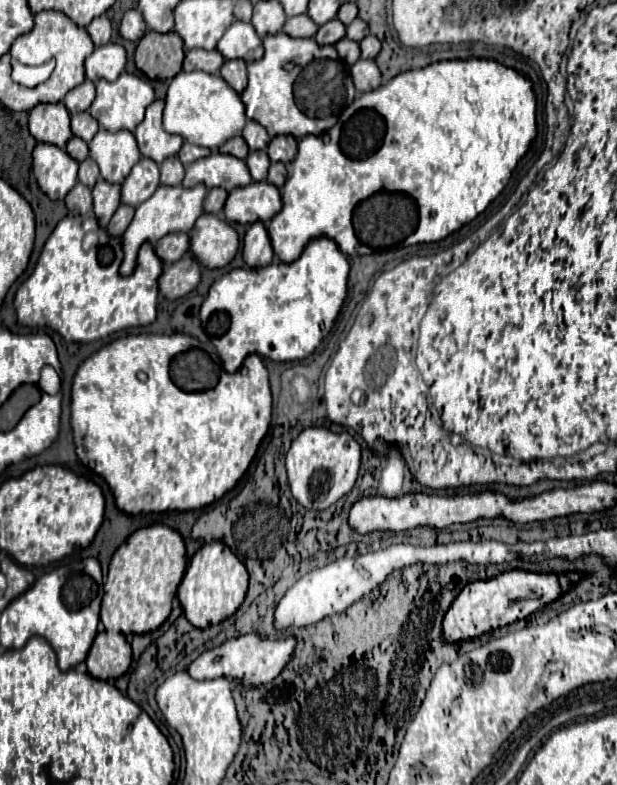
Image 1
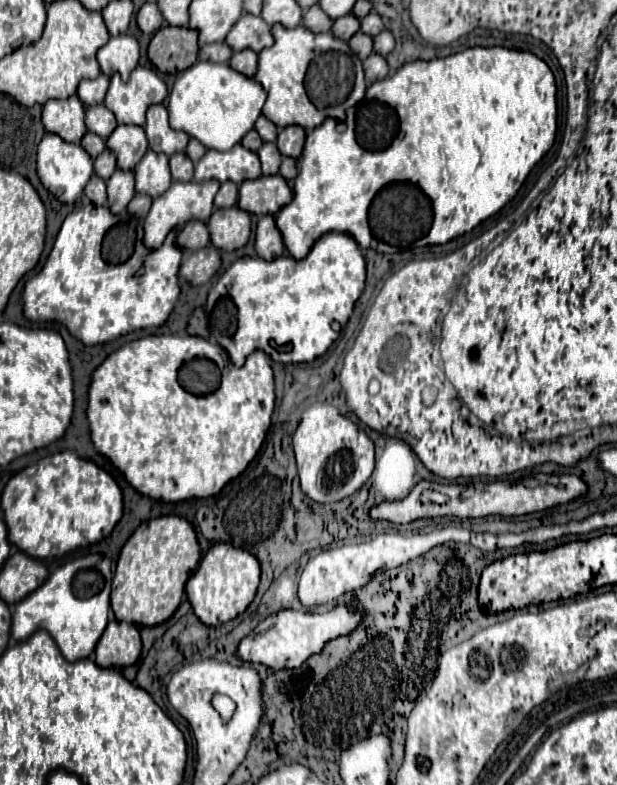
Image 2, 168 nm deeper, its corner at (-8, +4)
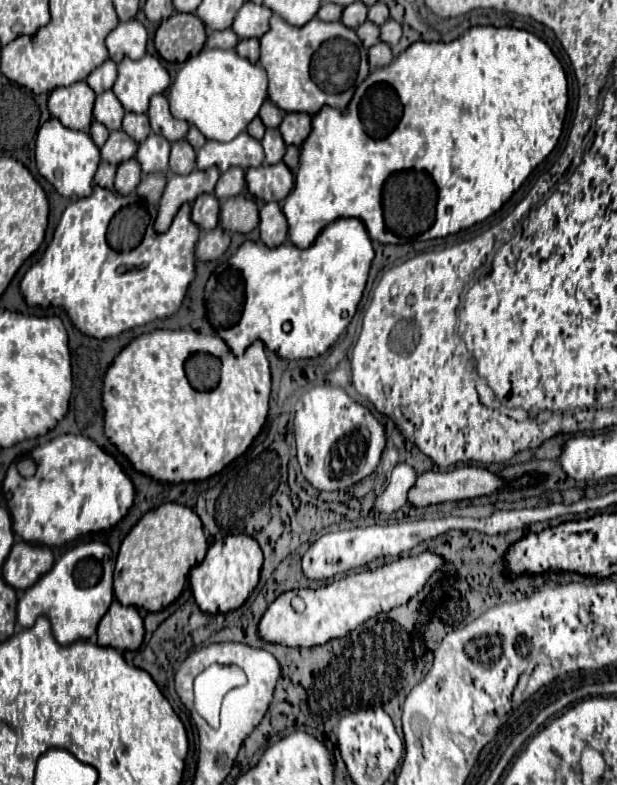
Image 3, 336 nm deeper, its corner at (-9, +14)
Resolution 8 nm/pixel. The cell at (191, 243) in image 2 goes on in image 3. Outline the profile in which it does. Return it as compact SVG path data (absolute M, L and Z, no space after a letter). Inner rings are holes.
M201 194L193 202L193 222L203 228L211 230L219 224L219 200L215 200L215 194Z

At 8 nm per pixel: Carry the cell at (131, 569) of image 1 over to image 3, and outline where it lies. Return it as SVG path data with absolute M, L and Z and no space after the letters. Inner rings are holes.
M165 502L149 510L125 536L115 564L115 596L123 606L159 612L181 594L193 566L201 564L207 552L207 538L199 516L181 504Z

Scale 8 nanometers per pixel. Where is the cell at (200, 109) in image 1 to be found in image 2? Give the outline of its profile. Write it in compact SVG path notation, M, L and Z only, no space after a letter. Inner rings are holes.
M196 62L178 76L170 92L170 126L200 140L206 148L224 152L238 144L244 134L254 128L254 122L262 112L264 100L264 88L252 78L246 78L244 74L232 70L228 64Z

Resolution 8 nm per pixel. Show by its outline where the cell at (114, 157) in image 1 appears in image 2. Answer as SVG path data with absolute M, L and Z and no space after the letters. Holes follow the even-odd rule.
M118 124L106 140L106 148L114 152L120 170L132 170L148 150L148 140L142 126Z

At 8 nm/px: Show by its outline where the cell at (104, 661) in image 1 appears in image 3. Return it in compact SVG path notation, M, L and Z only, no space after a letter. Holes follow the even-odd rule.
M117 600L109 606L97 628L97 644L111 646L121 652L137 650L143 642L143 618L137 608L125 608Z

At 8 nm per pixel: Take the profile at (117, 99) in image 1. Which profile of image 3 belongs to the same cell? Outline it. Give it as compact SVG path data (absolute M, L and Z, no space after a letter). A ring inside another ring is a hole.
M145 54L141 60L123 60L113 86L115 96L127 112L147 112L149 100L169 88L169 72L155 56Z

